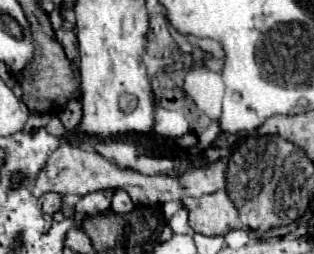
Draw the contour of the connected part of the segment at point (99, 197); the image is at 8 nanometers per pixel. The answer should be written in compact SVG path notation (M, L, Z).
M98 190L98 192L90 192L90 194L82 196L76 204L76 224L80 226L80 222L86 214L96 216L96 214L108 210L112 204L112 196L114 196L114 190Z

